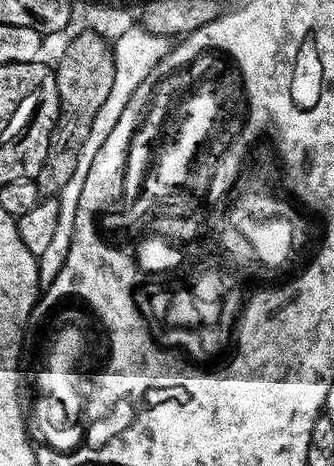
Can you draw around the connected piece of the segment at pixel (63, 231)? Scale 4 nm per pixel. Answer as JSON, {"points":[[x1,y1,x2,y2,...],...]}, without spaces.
{"points":[[141,26,132,27,125,31,120,38,112,41,114,49,114,77,112,78,112,90,108,93,108,98,104,101,104,106,96,110,96,118,92,121,92,130,88,130,88,142,84,142,84,150,80,150,76,170,72,173,72,178,64,185,64,190,57,194,58,217,56,218,56,230,52,233,52,238,48,241,48,247,44,254,38,258,38,283,48,286,60,274,64,262,68,258,68,250,72,246,72,234,76,226,76,206,80,206,80,190,84,190,86,179,88,178,88,165,96,155,96,150,104,146,104,138,112,134,112,126,116,126,116,121,120,119,120,114,124,114,124,106,128,106,128,98,132,98,132,90,140,86,142,79,168,54,172,47,171,37,150,33,149,30]]}

